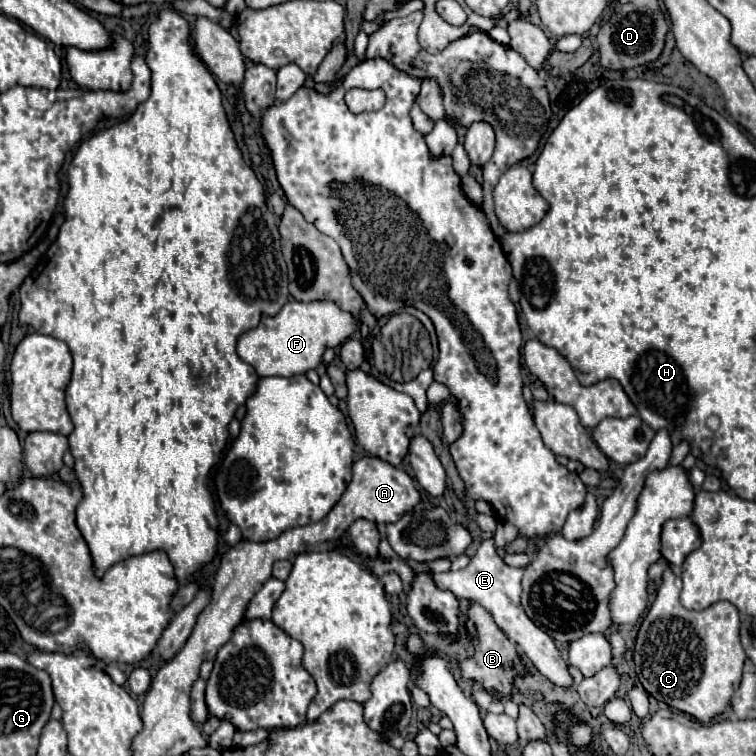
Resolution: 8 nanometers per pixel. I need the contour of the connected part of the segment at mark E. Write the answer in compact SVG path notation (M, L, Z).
M485 539L481 543L481 547L477 549L475 557L471 559L471 563L461 569L461 571L447 571L447 573L433 573L435 577L435 583L437 587L441 589L449 589L453 591L455 597L461 597L461 599L469 599L469 601L477 601L481 603L495 619L495 623L507 633L507 637L511 641L515 641L523 651L525 655L531 659L531 663L539 669L541 675L545 675L555 687L575 687L573 683L573 677L571 673L567 671L567 665L565 661L561 659L557 647L555 647L555 641L543 633L523 611L521 607L522 586L521 581L523 578L523 569L515 569L515 567L509 567L503 563L503 559L497 555L497 549L495 549L495 541L493 539Z

